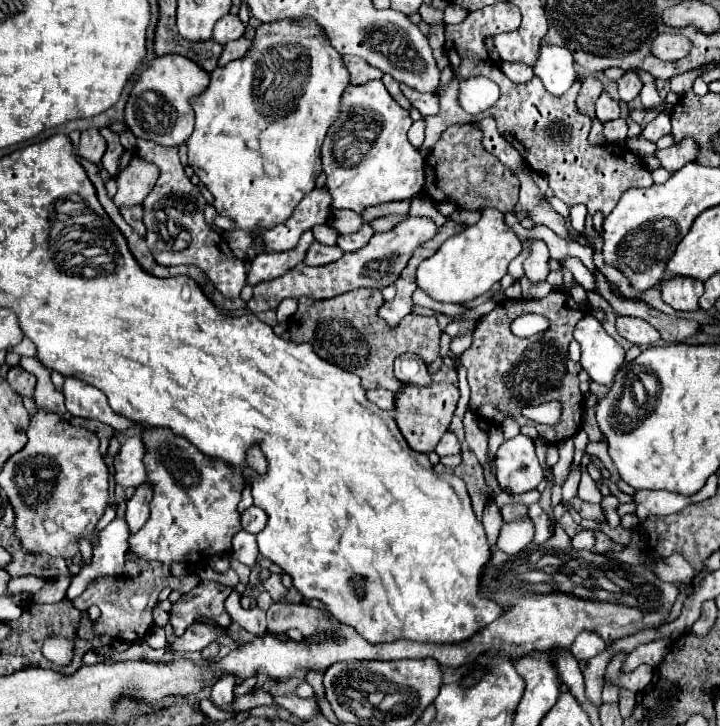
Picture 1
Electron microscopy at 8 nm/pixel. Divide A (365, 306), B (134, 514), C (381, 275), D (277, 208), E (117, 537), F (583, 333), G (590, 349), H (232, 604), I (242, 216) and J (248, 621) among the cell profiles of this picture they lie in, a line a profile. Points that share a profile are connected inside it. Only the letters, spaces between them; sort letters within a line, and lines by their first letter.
A
B
C
D I
E
F G
H J

